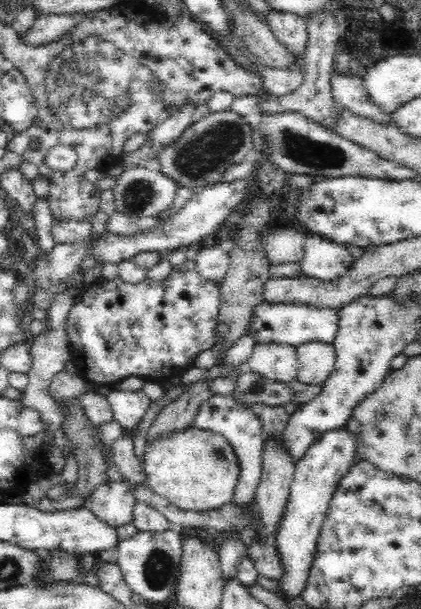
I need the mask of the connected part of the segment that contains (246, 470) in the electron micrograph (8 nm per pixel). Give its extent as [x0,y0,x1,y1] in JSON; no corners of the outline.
[192,395,266,509]

